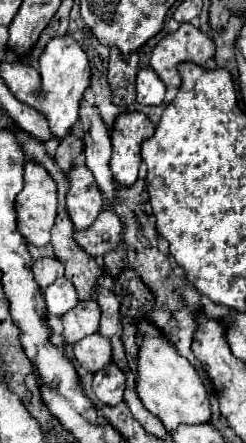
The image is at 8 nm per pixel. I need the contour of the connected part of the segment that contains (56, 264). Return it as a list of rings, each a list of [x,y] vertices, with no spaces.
[[[40,257],[32,265],[32,273],[34,273],[34,279],[38,281],[38,285],[42,289],[46,289],[52,281],[56,281],[58,277],[64,275],[64,265],[56,257]]]

